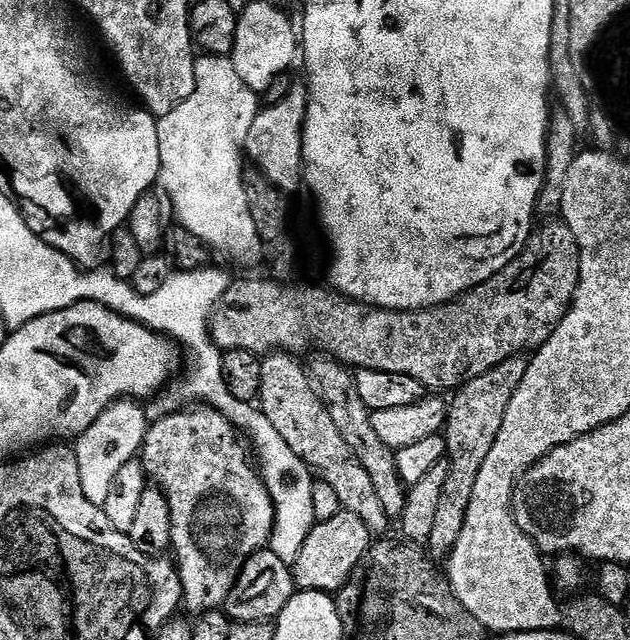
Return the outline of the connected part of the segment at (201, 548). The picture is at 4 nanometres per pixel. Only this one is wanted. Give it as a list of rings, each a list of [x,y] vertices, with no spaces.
[[[194,405],[173,411],[163,419],[155,419],[147,426],[140,462],[168,501],[172,521],[172,558],[182,582],[185,610],[193,613],[219,610],[246,562],[269,544],[270,532],[274,529],[274,502],[262,480],[262,472],[252,458],[247,440],[218,411]]]

